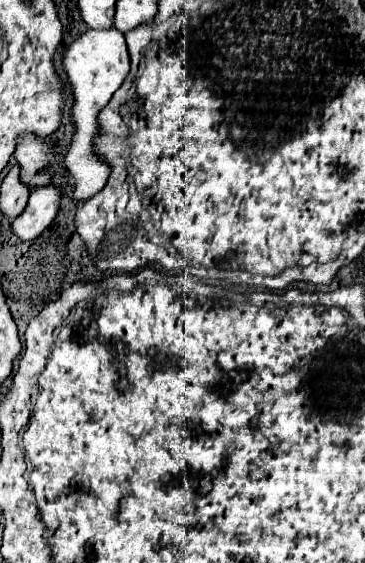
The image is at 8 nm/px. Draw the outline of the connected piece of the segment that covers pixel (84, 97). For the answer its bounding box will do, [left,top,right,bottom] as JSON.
[63,28,129,204]

